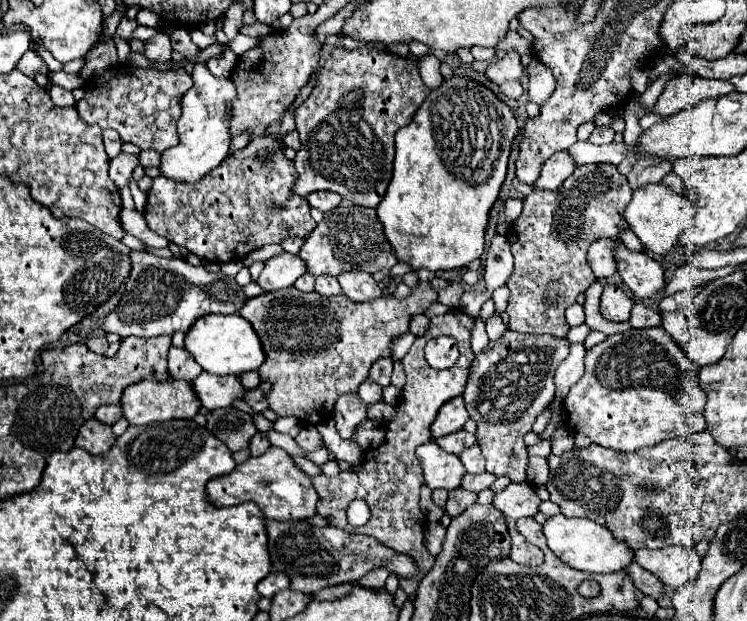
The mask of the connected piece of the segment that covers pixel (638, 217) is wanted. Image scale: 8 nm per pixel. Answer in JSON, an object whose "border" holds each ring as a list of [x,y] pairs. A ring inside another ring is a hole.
{"border":[[[661,183],[639,187],[639,191],[633,191],[633,199],[623,213],[623,219],[629,225],[629,229],[637,235],[643,247],[655,255],[671,253],[677,237],[693,225],[693,217],[695,207],[691,207],[691,203],[683,199],[683,195],[671,193],[671,189],[667,189]]]}

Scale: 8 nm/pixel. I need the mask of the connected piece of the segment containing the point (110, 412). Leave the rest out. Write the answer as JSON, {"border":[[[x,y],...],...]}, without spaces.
{"border":[[[103,405],[95,411],[93,415],[99,423],[107,423],[107,425],[113,425],[119,417],[121,417],[121,405]]]}

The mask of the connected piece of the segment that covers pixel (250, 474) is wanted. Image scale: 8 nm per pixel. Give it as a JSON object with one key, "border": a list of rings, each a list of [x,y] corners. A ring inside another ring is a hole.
{"border":[[[269,447],[259,457],[249,457],[245,463],[237,465],[229,475],[215,477],[207,483],[207,501],[215,507],[231,507],[239,503],[253,501],[265,519],[273,521],[303,521],[315,515],[315,505],[319,501],[311,487],[311,479],[295,467],[291,457],[281,447]],[[301,489],[305,503],[301,505]]]}

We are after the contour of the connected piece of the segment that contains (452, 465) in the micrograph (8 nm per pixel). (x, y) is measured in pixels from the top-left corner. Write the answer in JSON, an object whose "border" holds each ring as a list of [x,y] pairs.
{"border":[[[429,441],[417,447],[417,459],[423,469],[423,479],[429,489],[457,489],[465,471],[457,455],[443,451],[437,443]]]}

